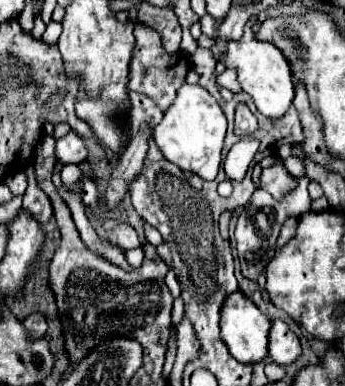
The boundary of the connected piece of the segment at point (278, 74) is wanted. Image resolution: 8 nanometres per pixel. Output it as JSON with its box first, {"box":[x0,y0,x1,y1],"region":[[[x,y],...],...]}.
{"box":[220,16,294,118],"region":[[[252,16],[250,22],[246,24],[246,30],[242,34],[240,40],[230,40],[226,44],[226,54],[222,54],[220,62],[226,68],[234,68],[238,74],[238,82],[242,86],[242,90],[246,94],[252,96],[252,100],[256,102],[256,108],[266,116],[266,118],[280,118],[286,114],[286,110],[292,104],[294,98],[294,84],[292,84],[292,74],[288,68],[288,60],[282,56],[282,52],[268,44],[268,42],[260,42],[254,32],[252,26],[256,24],[258,16]]]}

